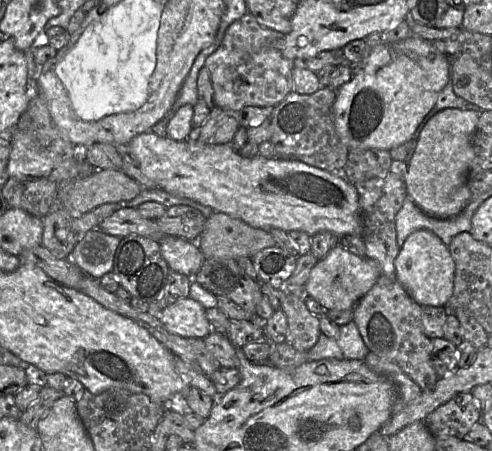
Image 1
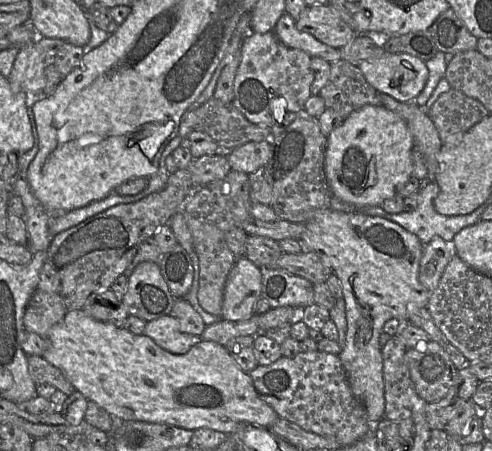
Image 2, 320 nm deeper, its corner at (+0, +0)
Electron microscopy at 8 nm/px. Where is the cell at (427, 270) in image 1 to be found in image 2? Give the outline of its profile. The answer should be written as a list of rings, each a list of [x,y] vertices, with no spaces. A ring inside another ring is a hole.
[[[439,236],[423,247],[419,265],[419,281],[429,291],[434,292],[446,266],[456,254],[453,241],[445,241]]]

